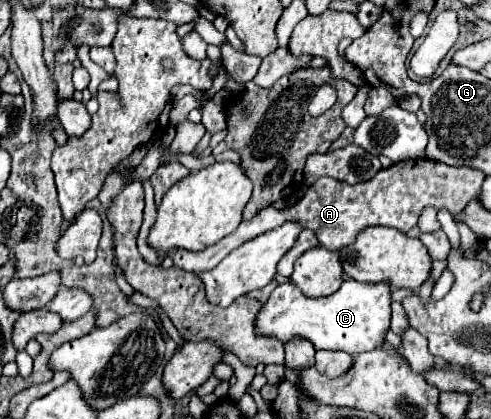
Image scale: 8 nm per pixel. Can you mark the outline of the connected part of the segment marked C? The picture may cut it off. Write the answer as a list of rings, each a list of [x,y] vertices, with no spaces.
[[[343,279],[341,287],[329,297],[311,299],[289,281],[277,285],[261,307],[255,325],[261,335],[275,335],[283,343],[297,335],[309,339],[315,349],[349,351],[351,355],[371,351],[385,341],[391,325],[391,285],[385,281],[361,283],[355,279]]]

